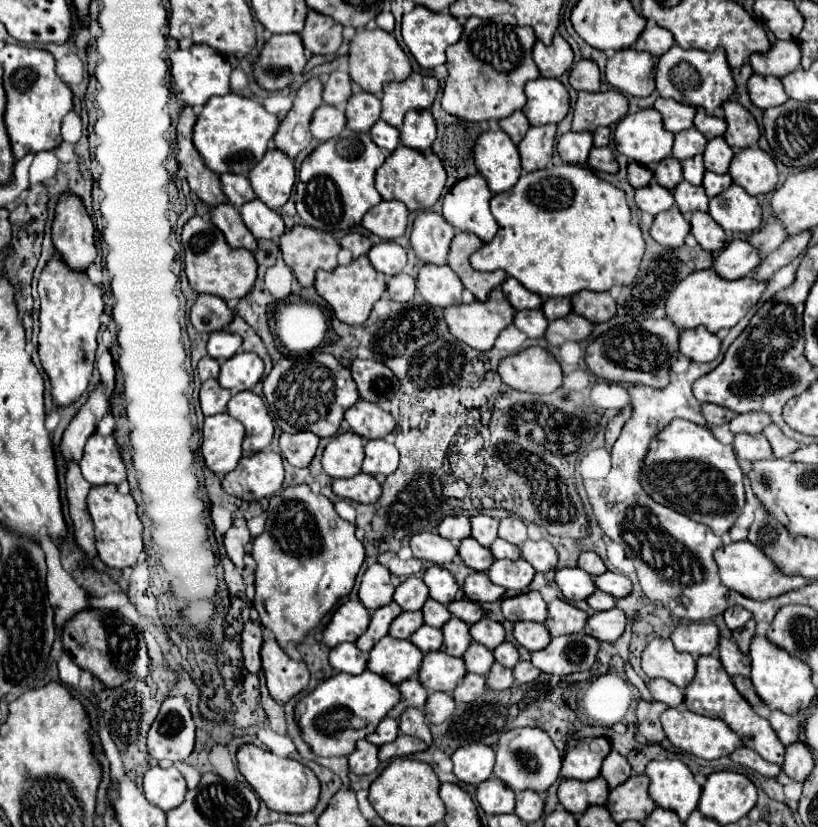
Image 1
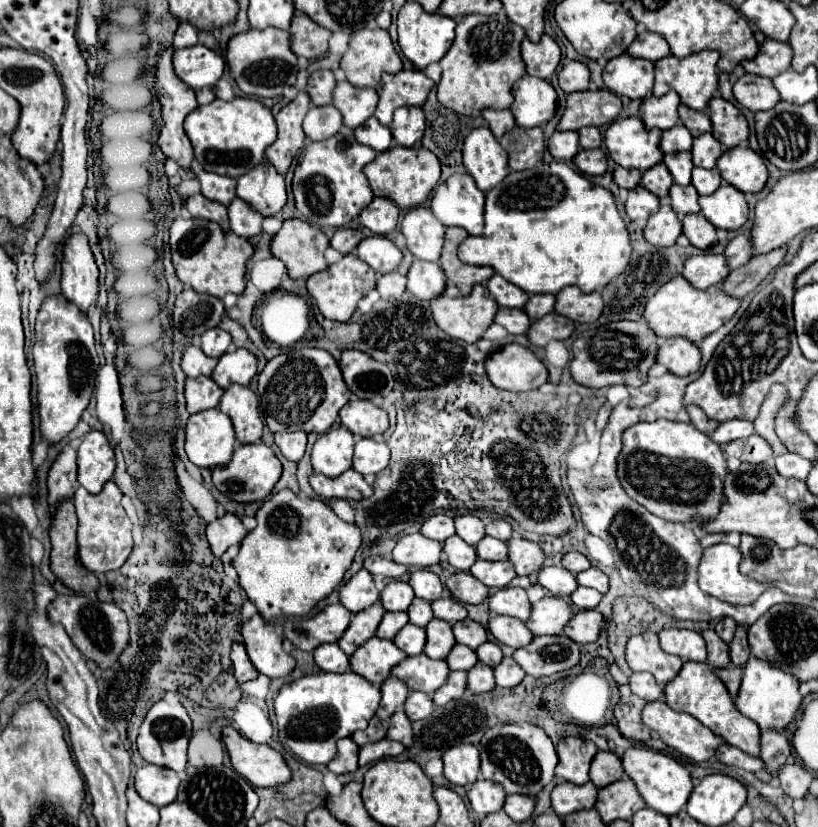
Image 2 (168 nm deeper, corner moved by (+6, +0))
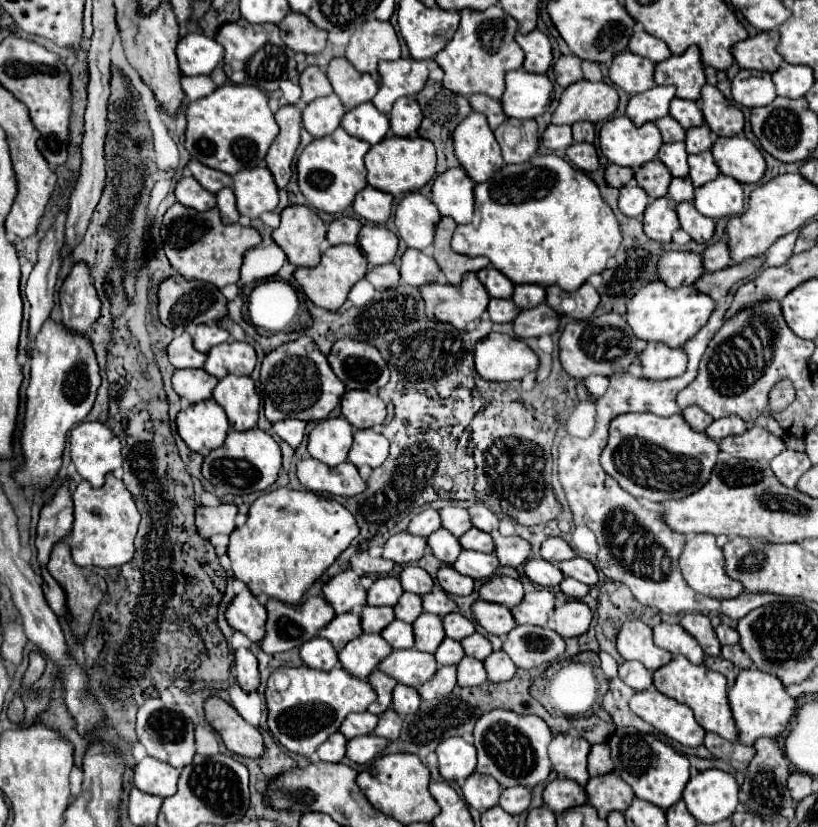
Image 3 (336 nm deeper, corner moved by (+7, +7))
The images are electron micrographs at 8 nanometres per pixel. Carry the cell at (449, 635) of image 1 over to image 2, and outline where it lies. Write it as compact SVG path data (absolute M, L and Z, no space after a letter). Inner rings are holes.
M433 618L427 628L427 646L425 646L425 654L431 658L447 658L447 654L451 652L451 648L457 644L451 624L447 624L445 620Z

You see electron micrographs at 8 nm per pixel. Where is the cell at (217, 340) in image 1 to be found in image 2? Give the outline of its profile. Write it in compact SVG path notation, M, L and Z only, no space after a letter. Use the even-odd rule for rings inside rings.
M211 328L201 336L201 350L207 356L219 358L229 350L229 346L231 346L231 336L221 328Z

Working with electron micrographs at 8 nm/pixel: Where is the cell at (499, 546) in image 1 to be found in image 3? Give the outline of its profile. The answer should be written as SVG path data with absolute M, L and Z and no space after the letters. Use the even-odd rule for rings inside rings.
M476 527L468 529L458 541L460 541L462 549L472 549L472 551L482 551L482 553L494 551L494 541L490 541L490 535Z

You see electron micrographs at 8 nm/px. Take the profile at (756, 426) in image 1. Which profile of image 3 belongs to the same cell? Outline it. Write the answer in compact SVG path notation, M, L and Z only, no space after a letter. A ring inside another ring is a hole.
M720 417L706 427L706 435L714 441L720 441L730 435L740 435L744 433L744 429L746 429L746 423L740 417Z

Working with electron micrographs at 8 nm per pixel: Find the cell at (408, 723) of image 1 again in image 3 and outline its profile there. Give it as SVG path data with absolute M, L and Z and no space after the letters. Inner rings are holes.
M388 709L378 717L378 725L374 729L374 735L386 737L388 741L396 741L400 735L400 727L402 727L400 715L394 713L394 709Z

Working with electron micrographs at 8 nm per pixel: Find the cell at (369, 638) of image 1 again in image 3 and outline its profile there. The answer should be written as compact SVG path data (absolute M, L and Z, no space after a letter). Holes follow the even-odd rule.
M344 613L336 615L330 625L318 631L318 637L328 639L336 651L340 651L348 641L362 635L362 627L358 625L358 613Z

